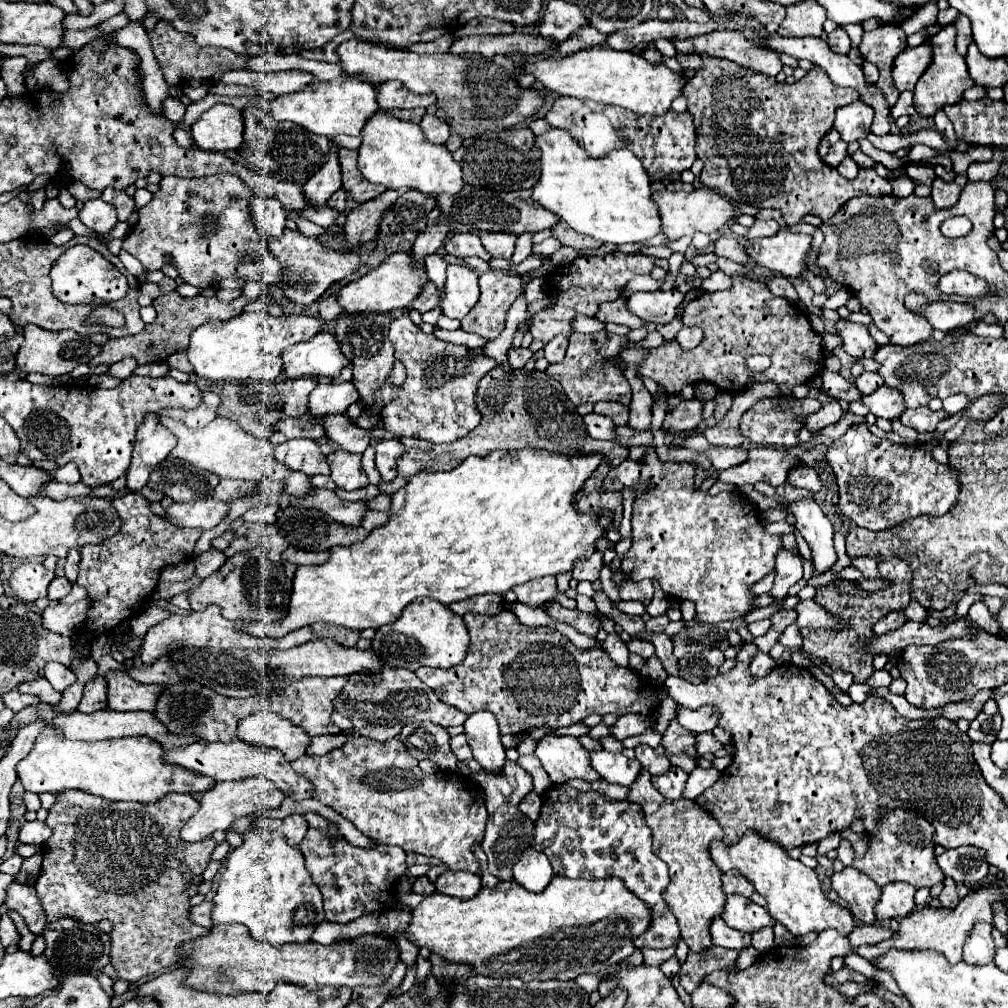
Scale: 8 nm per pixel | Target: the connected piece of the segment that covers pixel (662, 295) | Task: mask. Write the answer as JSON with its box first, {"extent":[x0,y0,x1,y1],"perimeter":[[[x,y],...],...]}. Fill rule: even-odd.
{"extent":[627,290,683,324],"perimeter":[[[657,290],[657,292],[635,292],[627,300],[627,310],[641,320],[653,324],[669,324],[677,316],[677,306],[683,302],[683,294],[673,290]]]}

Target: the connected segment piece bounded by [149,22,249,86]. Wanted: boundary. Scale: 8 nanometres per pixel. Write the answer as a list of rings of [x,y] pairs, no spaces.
[[[157,22],[155,28],[149,32],[153,54],[159,60],[159,68],[163,72],[163,78],[169,86],[181,86],[187,80],[217,80],[223,72],[229,70],[241,70],[245,68],[245,62],[249,60],[247,56],[235,54],[231,50],[215,48],[215,46],[197,46],[191,34],[181,34],[177,32],[169,22]]]

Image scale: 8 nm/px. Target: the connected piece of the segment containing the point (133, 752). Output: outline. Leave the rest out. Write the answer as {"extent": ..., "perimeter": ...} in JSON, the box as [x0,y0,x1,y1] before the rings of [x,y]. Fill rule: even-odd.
{"extent":[17,724,215,802],"perimeter":[[[45,724],[41,728],[33,750],[17,764],[17,776],[23,782],[23,788],[35,794],[85,790],[105,800],[125,802],[157,802],[169,792],[193,794],[207,792],[215,786],[215,780],[209,780],[207,776],[165,764],[163,748],[153,738],[131,736],[99,742],[79,742],[65,740],[61,730],[57,730],[53,724]]]}

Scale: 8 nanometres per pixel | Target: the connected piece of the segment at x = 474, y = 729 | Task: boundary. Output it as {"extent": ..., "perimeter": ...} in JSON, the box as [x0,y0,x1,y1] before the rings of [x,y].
{"extent":[465,712,505,772],"perimeter":[[[475,712],[465,720],[465,736],[473,750],[473,758],[489,772],[499,772],[505,764],[505,748],[499,736],[497,718],[487,712]]]}

